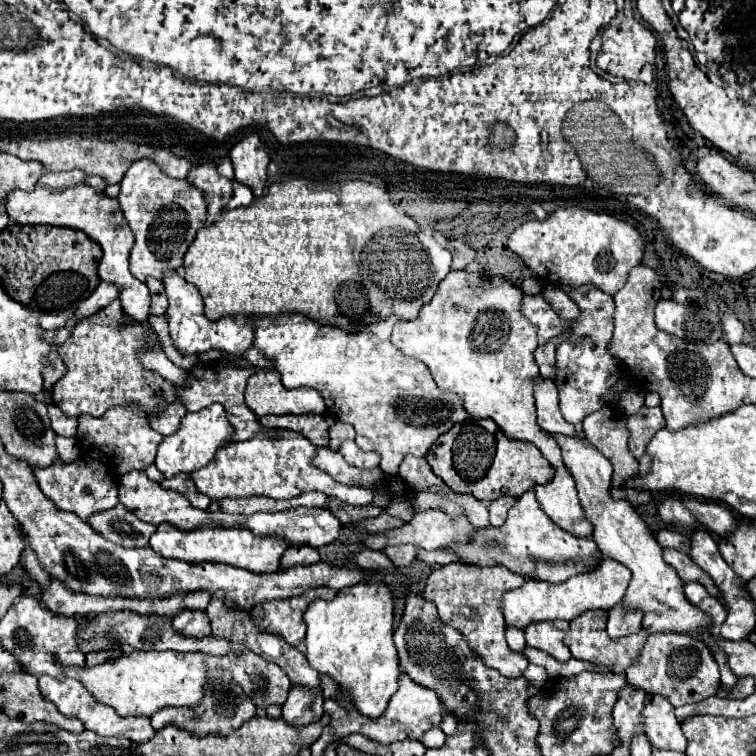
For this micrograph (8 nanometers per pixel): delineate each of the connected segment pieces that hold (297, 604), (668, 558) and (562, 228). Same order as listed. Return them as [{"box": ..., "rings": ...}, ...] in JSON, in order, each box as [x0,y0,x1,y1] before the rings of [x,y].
[{"box":[250,587,338,645],"rings":[[[318,587],[304,595],[280,599],[280,601],[268,601],[260,603],[260,607],[254,607],[250,611],[252,623],[260,631],[268,631],[274,635],[280,635],[286,643],[298,645],[304,639],[304,611],[314,599],[334,599],[338,595],[336,589],[330,587]]]},{"box":[664,549,718,597],"rings":[[[664,549],[664,561],[676,569],[678,577],[684,581],[684,583],[690,583],[690,581],[696,581],[700,585],[706,587],[706,591],[716,597],[718,595],[718,587],[714,585],[714,581],[710,579],[708,573],[704,573],[688,555],[684,553],[678,553],[676,549]]]},{"box":[508,207,644,295],"rings":[[[560,207],[544,221],[520,225],[508,245],[542,281],[568,287],[590,283],[608,295],[626,283],[628,271],[640,263],[644,253],[644,241],[632,225],[582,207]]]}]

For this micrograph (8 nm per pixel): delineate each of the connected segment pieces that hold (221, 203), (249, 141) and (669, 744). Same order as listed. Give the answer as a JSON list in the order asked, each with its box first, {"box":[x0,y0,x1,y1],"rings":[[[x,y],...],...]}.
[{"box":[188,165,232,215],"rings":[[[214,165],[192,167],[188,173],[188,183],[202,191],[210,215],[224,211],[224,207],[232,199],[232,181],[220,177]]]},{"box":[230,133,270,197],"rings":[[[252,133],[238,141],[230,151],[230,159],[234,165],[234,179],[250,187],[254,197],[260,197],[266,185],[266,169],[270,157],[264,151],[258,135]]]},{"box":[644,699,688,751],"rings":[[[648,699],[644,707],[644,725],[646,737],[652,747],[670,749],[670,751],[686,751],[688,739],[684,737],[680,725],[674,717],[674,707],[666,699]]]}]

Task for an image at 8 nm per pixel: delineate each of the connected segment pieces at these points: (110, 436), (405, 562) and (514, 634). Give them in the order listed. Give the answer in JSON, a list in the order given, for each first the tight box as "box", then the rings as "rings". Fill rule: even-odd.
[{"box":[78,405,164,473],"rings":[[[118,405],[110,407],[102,417],[80,417],[78,425],[78,441],[84,455],[92,455],[94,459],[100,459],[106,463],[106,467],[112,473],[128,473],[132,469],[146,469],[154,463],[156,449],[160,441],[164,439],[158,431],[150,427],[150,423],[144,419],[144,411],[136,405]]]},{"box":[384,545,418,567],"rings":[[[398,545],[398,547],[386,547],[384,553],[390,555],[392,563],[396,567],[408,567],[418,557],[418,549],[414,545]]]},{"box":[506,627,526,653],"rings":[[[508,627],[506,629],[506,641],[508,641],[508,647],[516,653],[522,653],[526,649],[526,641],[524,641],[524,631],[516,631],[514,627]]]}]

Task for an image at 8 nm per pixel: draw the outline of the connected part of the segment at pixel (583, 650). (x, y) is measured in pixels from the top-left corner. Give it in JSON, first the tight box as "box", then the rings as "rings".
{"box":[564,611,648,673],"rings":[[[586,611],[584,615],[570,621],[570,631],[568,631],[564,643],[568,645],[574,659],[588,661],[592,665],[608,667],[612,673],[626,673],[626,669],[634,661],[638,661],[646,639],[648,639],[648,631],[640,631],[640,633],[634,633],[634,635],[612,641],[612,639],[608,639],[608,633],[606,633],[606,615],[604,615],[604,611]]]}

